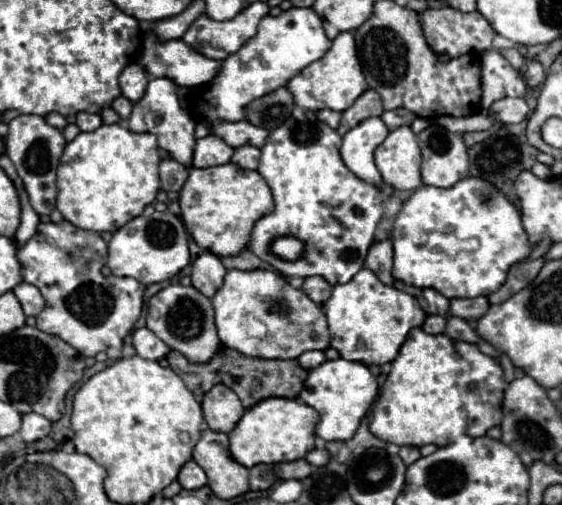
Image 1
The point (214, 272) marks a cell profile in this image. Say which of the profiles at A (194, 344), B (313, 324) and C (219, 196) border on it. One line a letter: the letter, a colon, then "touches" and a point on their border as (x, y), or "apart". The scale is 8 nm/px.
A: touches (200, 292)
B: touches (221, 285)
C: touches (213, 253)

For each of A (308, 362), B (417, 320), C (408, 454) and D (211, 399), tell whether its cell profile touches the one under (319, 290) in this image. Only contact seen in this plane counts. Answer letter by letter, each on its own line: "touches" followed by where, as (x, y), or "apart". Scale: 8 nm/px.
A: apart
B: touches (329, 296)
C: apart
D: apart

